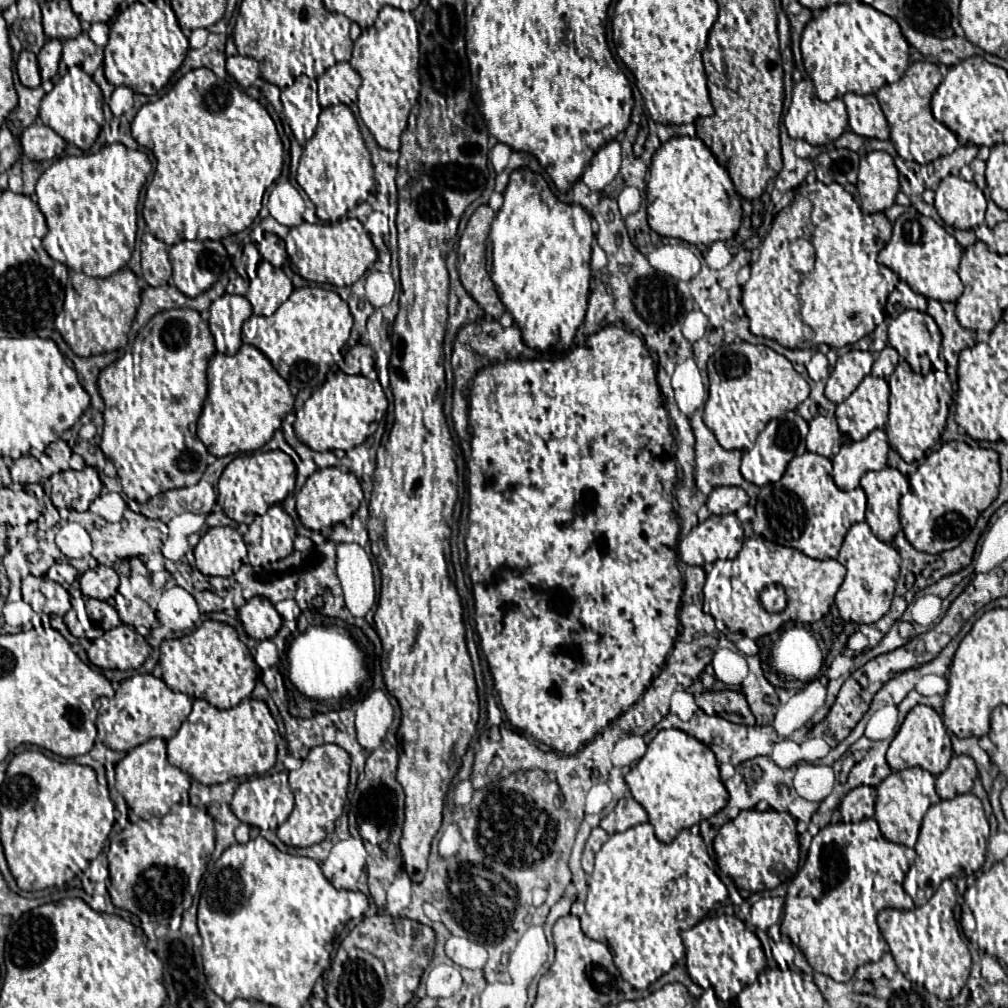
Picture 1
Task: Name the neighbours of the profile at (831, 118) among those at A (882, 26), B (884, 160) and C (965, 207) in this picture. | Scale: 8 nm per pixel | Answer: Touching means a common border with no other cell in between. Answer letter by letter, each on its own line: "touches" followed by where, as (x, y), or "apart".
A: touches (818, 96)
B: apart
C: apart

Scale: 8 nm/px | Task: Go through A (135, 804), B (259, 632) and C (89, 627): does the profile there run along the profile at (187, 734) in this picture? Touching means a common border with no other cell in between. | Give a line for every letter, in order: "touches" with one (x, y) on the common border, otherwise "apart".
A: touches (175, 765)
B: apart
C: apart

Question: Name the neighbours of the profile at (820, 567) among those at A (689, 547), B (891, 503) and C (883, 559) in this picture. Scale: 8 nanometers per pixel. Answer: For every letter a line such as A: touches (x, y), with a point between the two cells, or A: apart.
A: touches (734, 556)
B: apart
C: touches (842, 580)

